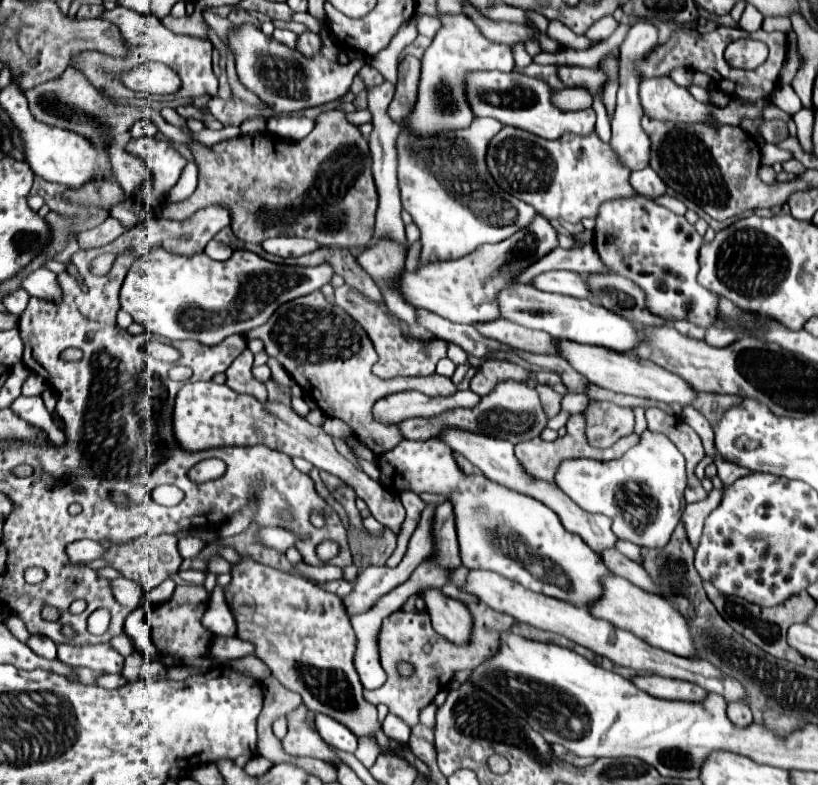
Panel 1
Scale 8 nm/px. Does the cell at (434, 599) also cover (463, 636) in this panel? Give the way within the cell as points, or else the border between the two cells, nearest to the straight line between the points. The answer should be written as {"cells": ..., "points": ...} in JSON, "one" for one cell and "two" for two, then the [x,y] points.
{"cells":"one","points":[[451,618]]}

